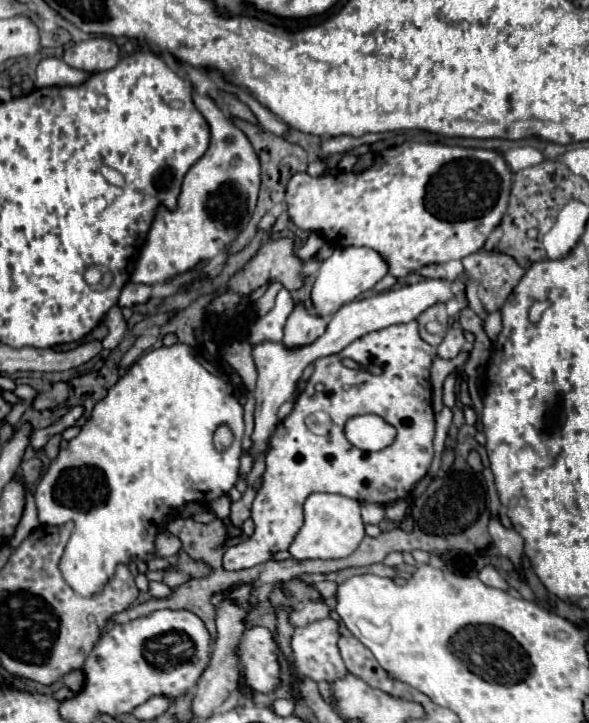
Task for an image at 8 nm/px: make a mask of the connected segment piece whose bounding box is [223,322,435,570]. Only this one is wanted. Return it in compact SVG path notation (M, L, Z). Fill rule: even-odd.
M417 322L389 326L377 332L369 332L355 342L351 342L339 354L315 360L315 370L307 380L307 386L295 400L293 412L279 422L275 428L269 450L265 456L265 472L261 476L261 488L251 504L251 520L255 522L255 532L245 542L231 546L223 554L225 570L243 570L267 562L275 552L287 550L293 542L297 530L303 526L303 502L311 492L335 492L357 502L371 502L379 506L389 506L397 500L405 500L415 484L427 474L433 460L433 434L435 434L435 414L431 408L431 352L433 348L419 336ZM347 360L361 368L347 368ZM363 412L379 414L383 420L395 426L397 440L379 450L363 452L353 448L345 440L345 422Z

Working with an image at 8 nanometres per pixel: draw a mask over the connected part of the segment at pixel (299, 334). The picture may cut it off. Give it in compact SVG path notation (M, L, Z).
M299 304L287 318L283 344L285 346L307 346L307 344L315 342L315 338L323 336L325 328L327 328L325 318L315 316L311 310L307 310L305 306Z

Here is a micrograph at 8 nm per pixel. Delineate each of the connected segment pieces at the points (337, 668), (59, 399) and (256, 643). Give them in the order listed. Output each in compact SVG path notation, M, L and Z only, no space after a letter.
M331 618L311 622L311 624L303 626L303 628L295 628L291 648L293 648L293 662L295 662L297 674L301 678L311 678L315 682L321 682L321 680L335 682L335 680L343 678L347 674L347 668L345 668L345 664L343 664L343 660L339 656L337 640L339 640L337 622L331 620Z
M59 382L57 386L53 386L49 392L39 392L37 398L33 400L33 408L35 410L45 410L45 408L55 408L59 404L63 404L65 400L65 394L67 394L67 384Z
M267 628L245 630L239 646L239 664L245 670L247 684L263 694L269 694L279 684L281 666L277 662L277 646Z

